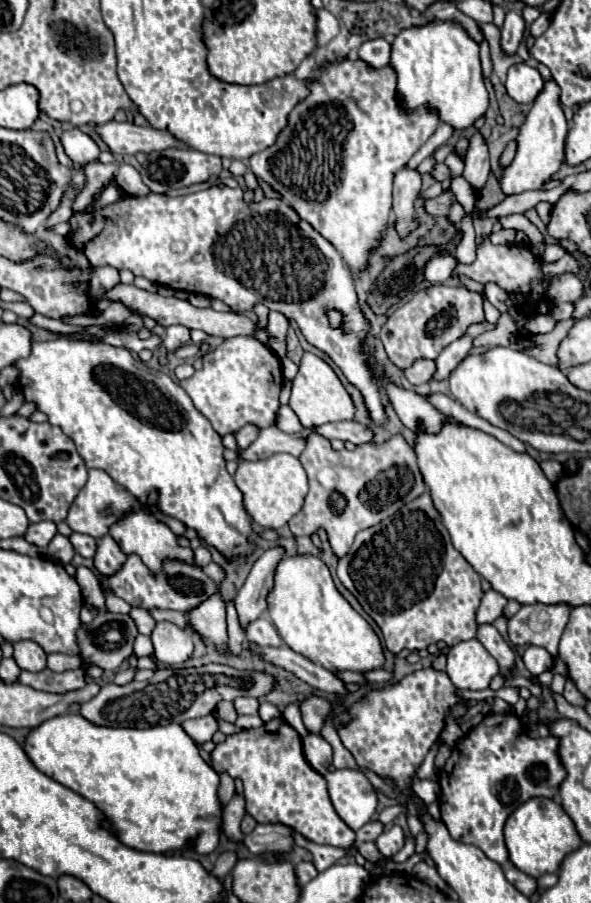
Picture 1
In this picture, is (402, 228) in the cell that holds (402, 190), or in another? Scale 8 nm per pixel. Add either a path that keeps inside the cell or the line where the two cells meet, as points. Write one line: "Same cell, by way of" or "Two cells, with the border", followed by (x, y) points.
Same cell, by way of (403, 209)

